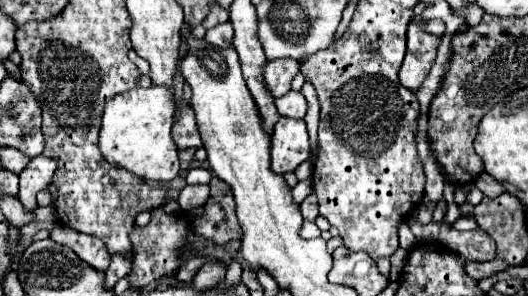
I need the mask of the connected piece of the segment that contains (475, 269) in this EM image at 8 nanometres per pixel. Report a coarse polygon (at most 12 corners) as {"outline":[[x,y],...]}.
{"outline":[[501,258],[491,262],[467,262],[467,274],[475,280],[507,270]]}

